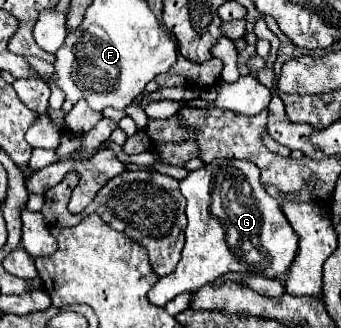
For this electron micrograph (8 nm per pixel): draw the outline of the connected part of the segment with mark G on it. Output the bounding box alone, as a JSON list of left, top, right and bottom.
[149,159,297,307]

